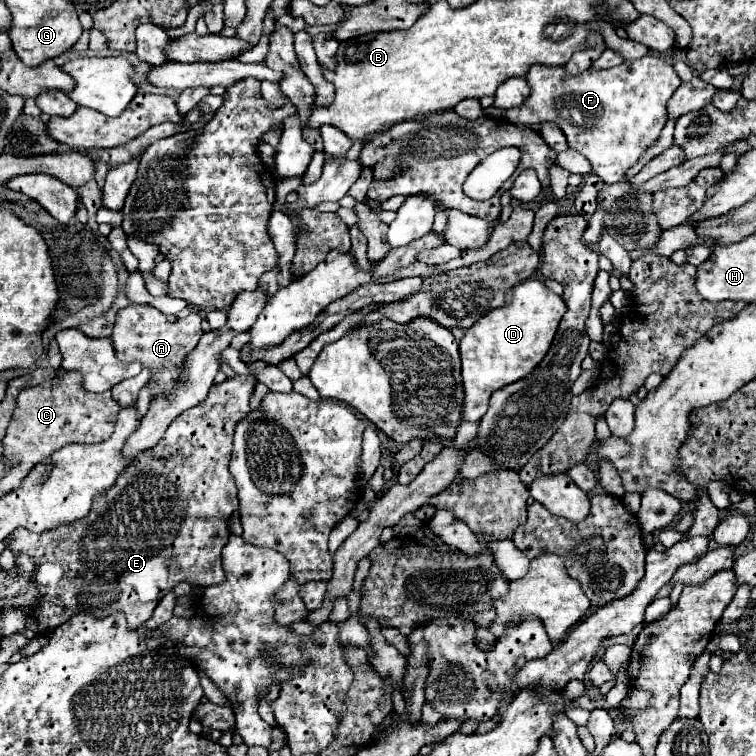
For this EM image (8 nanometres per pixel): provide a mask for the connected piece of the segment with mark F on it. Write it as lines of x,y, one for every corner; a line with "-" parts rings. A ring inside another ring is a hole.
645,55
635,61
623,61
617,67
605,69
605,71
583,71
581,75
567,77
565,79
563,67
545,67
545,65
533,65
527,73
527,83
531,87
531,95
523,105
529,107
515,107
515,109
529,109
529,121
509,121
509,123
545,123
553,121
561,127
561,131
567,137
567,143
571,149
579,151
587,157
587,161
593,167
593,173
597,173
605,183
615,183
625,177
625,173
639,163
639,157
659,139
661,129
667,123
667,101
675,93
675,89
681,85
679,75
675,75
675,69
671,63
667,63
663,57
651,57

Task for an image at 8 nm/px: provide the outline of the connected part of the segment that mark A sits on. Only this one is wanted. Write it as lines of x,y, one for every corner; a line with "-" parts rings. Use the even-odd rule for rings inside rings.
129,305
129,307
119,309
111,339
113,339
119,359
123,359
123,363
141,361
143,367
149,367
153,371
151,379
155,379
155,373
161,371
157,377
157,387
153,389
153,397
157,397
163,391
169,391
173,381
179,379
179,369
181,369
187,353
201,339
201,335
203,335
201,317
197,312
190,313
187,320
186,318
178,319
171,323
167,319
167,315
161,313
159,309
155,309
153,305

